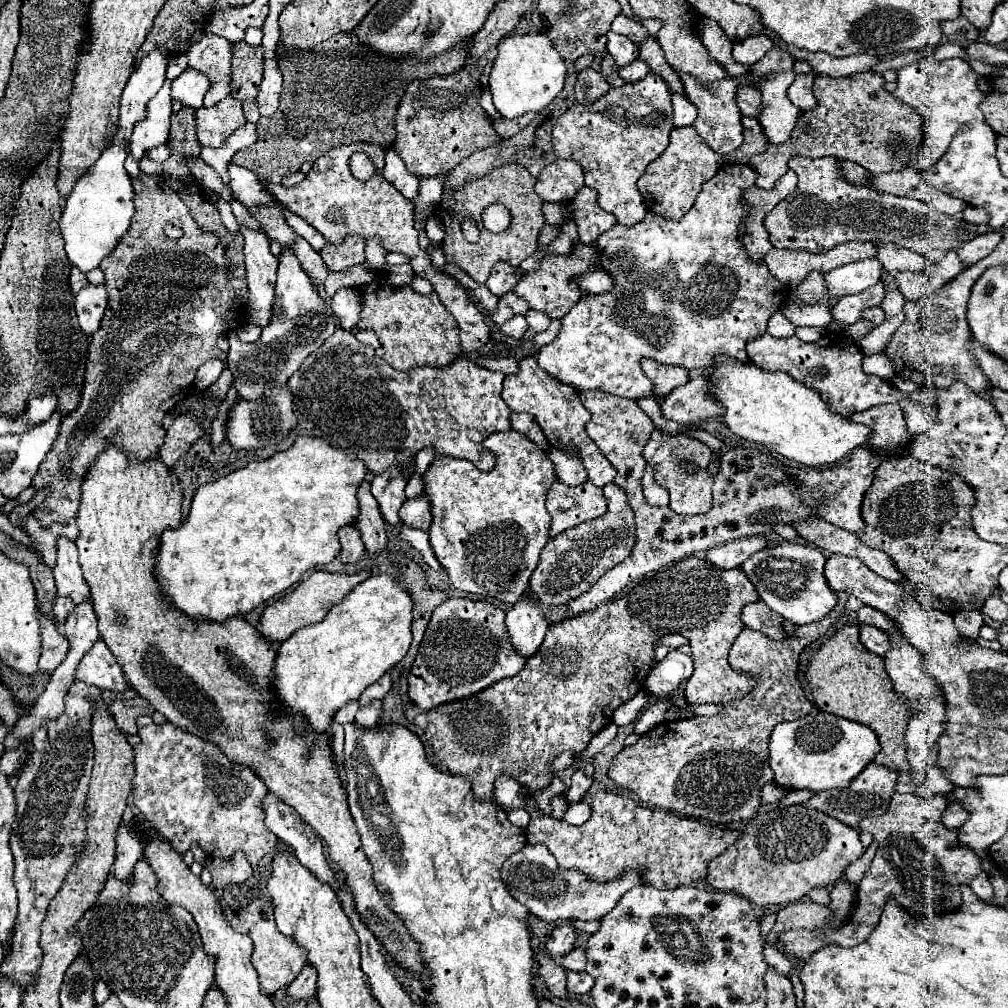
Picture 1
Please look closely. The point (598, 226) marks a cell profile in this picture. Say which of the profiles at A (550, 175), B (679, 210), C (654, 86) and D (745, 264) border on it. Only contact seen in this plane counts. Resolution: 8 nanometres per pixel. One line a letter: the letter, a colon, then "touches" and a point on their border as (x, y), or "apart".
A: touches (574, 193)
B: apart
C: touches (598, 204)
D: touches (604, 233)

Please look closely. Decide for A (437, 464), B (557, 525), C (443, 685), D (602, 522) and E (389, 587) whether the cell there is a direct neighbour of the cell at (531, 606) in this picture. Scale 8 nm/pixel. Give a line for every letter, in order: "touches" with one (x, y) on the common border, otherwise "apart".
A: touches (517, 598)
B: apart
C: touches (510, 639)
D: touches (536, 596)
E: apart

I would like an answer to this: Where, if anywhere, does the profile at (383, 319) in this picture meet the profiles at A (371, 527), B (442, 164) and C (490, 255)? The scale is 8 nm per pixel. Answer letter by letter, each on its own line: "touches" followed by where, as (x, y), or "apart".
A: apart
B: apart
C: apart

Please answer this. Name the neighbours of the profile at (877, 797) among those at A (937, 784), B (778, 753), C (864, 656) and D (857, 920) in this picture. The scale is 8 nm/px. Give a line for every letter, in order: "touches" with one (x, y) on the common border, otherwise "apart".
A: apart
B: touches (850, 781)
C: touches (886, 766)
D: touches (877, 815)

